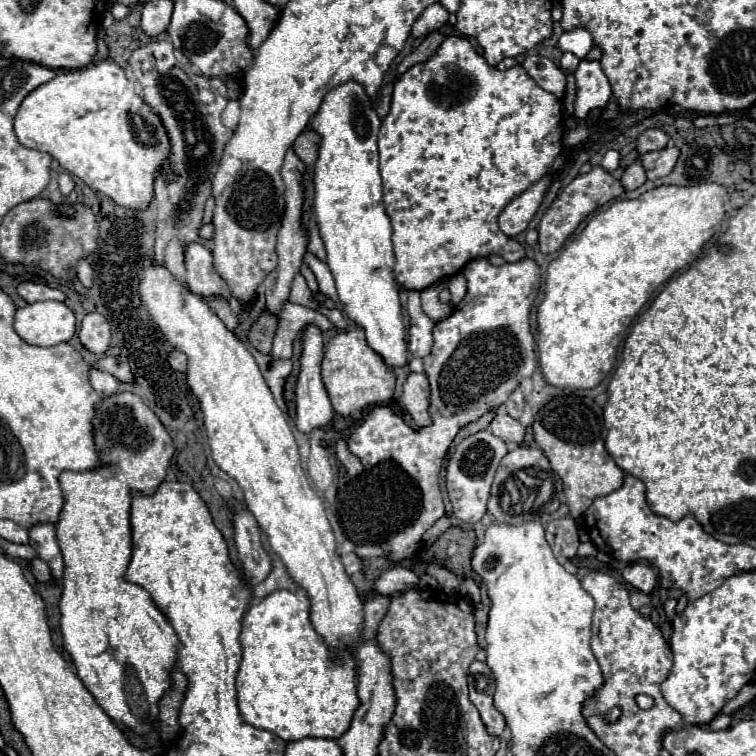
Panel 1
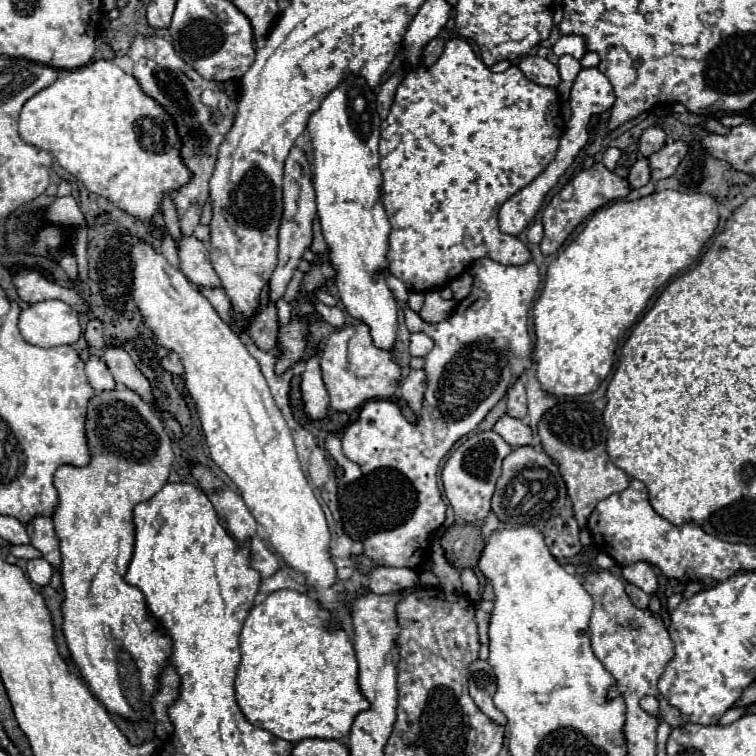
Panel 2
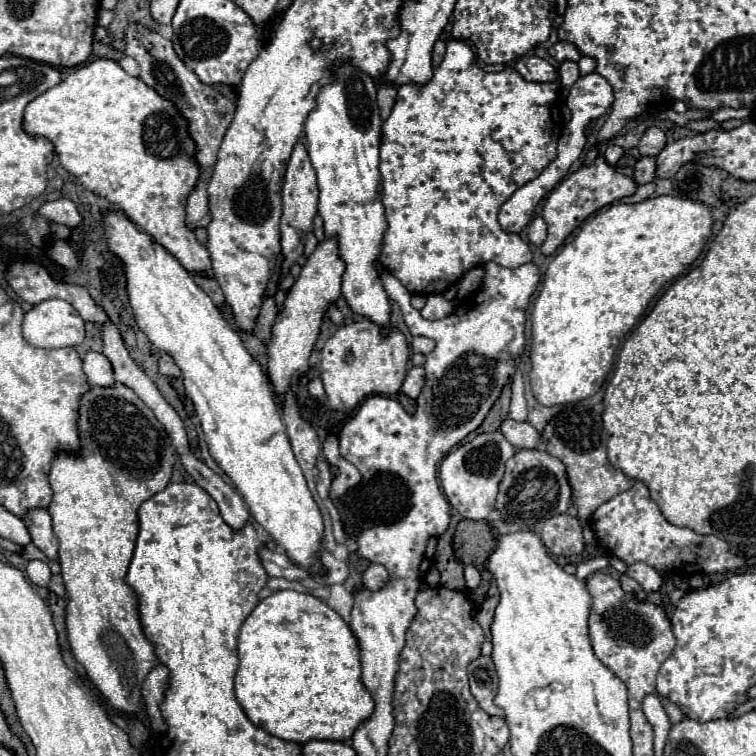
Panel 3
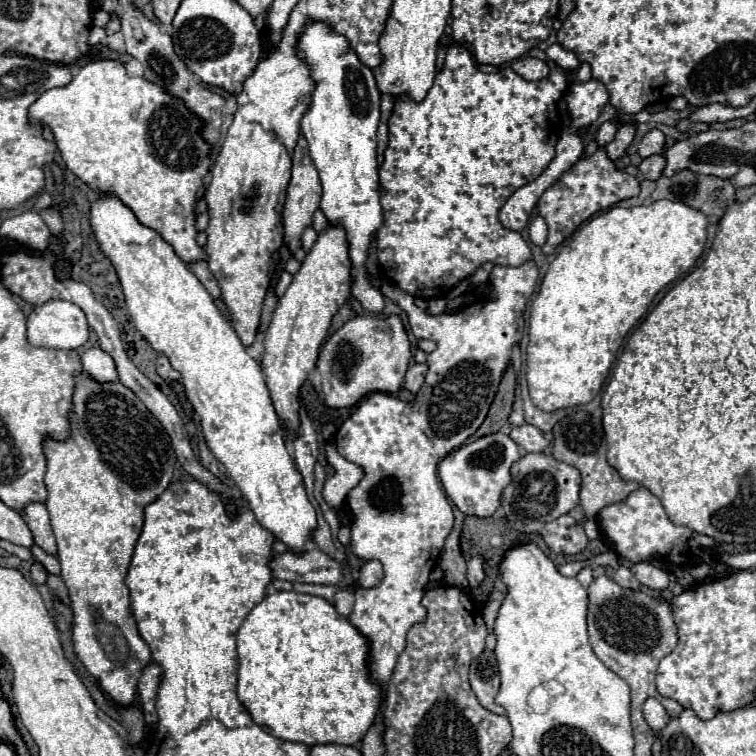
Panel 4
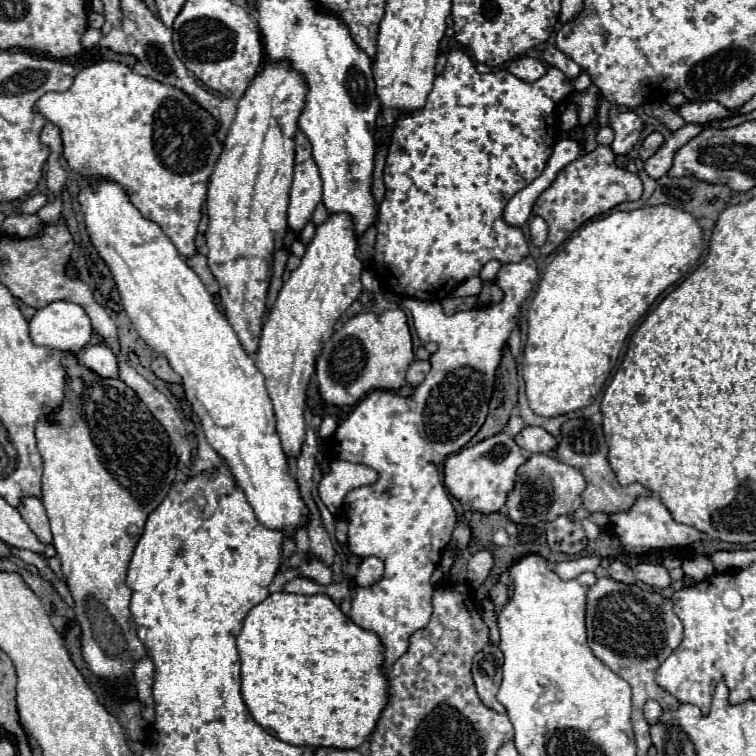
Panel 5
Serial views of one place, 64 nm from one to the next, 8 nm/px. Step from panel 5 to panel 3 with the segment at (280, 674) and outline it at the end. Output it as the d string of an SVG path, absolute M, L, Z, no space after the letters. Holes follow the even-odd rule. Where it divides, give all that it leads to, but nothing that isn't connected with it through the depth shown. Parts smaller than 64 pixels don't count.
M278 590L274 594L270 594L268 598L264 598L254 610L252 614L246 618L246 622L240 628L240 636L238 636L238 658L240 658L240 666L236 670L236 700L240 702L240 706L244 708L246 716L260 728L264 728L266 732L270 732L272 736L278 736L282 740L290 740L290 742L298 742L298 744L308 744L310 740L336 740L336 742L348 742L352 740L354 732L358 730L360 724L364 724L372 712L374 712L374 696L372 692L362 684L362 666L360 666L360 646L358 640L354 636L354 632L350 630L350 626L342 620L342 616L338 616L326 602L322 602L320 598L312 596L312 594L300 594L294 590Z

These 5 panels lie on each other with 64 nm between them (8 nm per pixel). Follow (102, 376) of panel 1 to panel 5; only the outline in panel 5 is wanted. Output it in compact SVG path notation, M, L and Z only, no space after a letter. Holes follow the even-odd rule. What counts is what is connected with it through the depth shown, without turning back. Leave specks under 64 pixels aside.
M90 344L80 352L80 362L100 376L118 378L118 358L106 344Z

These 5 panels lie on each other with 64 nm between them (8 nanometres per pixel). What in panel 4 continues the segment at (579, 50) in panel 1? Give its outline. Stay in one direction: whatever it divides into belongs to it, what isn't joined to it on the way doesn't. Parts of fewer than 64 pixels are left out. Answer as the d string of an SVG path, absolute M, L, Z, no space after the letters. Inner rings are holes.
M552 44L552 46L546 50L546 56L548 56L556 66L560 66L560 68L566 70L566 72L576 72L576 70L580 68L578 58L576 58L570 50L564 50L560 44Z

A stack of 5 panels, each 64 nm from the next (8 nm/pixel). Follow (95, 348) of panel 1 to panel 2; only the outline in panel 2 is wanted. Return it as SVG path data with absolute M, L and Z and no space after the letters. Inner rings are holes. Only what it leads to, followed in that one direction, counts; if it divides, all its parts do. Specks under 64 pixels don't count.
M88 322L88 328L86 328L86 340L90 346L94 348L104 348L104 336L102 336L102 322Z

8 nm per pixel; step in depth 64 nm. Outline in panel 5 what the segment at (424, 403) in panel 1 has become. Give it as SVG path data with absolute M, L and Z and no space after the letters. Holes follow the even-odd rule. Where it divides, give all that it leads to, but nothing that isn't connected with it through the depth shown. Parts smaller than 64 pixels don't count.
M414 360L414 362L410 364L410 368L408 368L406 380L408 380L408 384L418 386L428 372L430 372L430 362L428 362L428 360Z

